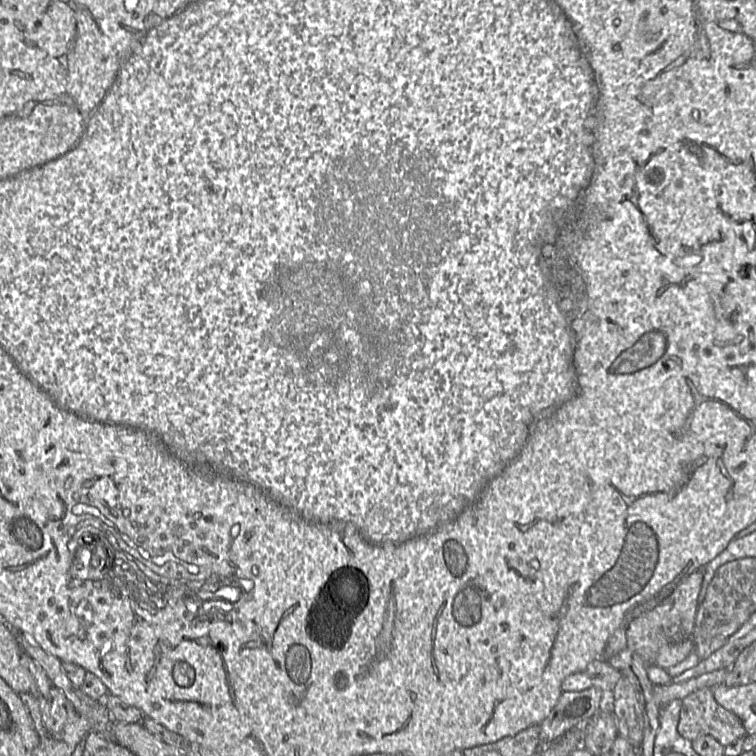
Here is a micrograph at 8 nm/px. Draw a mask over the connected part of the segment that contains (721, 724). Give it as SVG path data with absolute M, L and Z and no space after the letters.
M711 688L697 690L682 700L677 731L691 741L710 735L724 747L747 735L741 719L715 700Z

